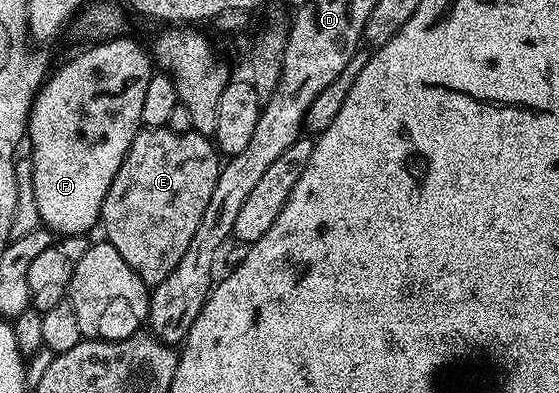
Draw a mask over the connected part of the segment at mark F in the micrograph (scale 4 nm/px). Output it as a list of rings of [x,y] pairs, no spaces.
[[[123,38],[105,39],[96,42],[94,45],[87,45],[87,48],[80,55],[73,56],[68,63],[63,64],[56,72],[54,70],[47,77],[35,97],[35,104],[31,107],[31,117],[27,121],[27,135],[29,136],[29,143],[31,139],[29,162],[33,173],[33,197],[37,197],[37,213],[40,224],[59,237],[86,236],[87,230],[94,223],[96,226],[100,222],[103,214],[103,202],[109,193],[109,185],[113,185],[113,177],[117,177],[117,169],[121,169],[121,161],[125,161],[125,153],[129,153],[129,145],[133,145],[136,133],[141,130],[141,105],[145,102],[145,89],[148,87],[153,74],[153,59],[148,48],[146,51],[137,40]]]

